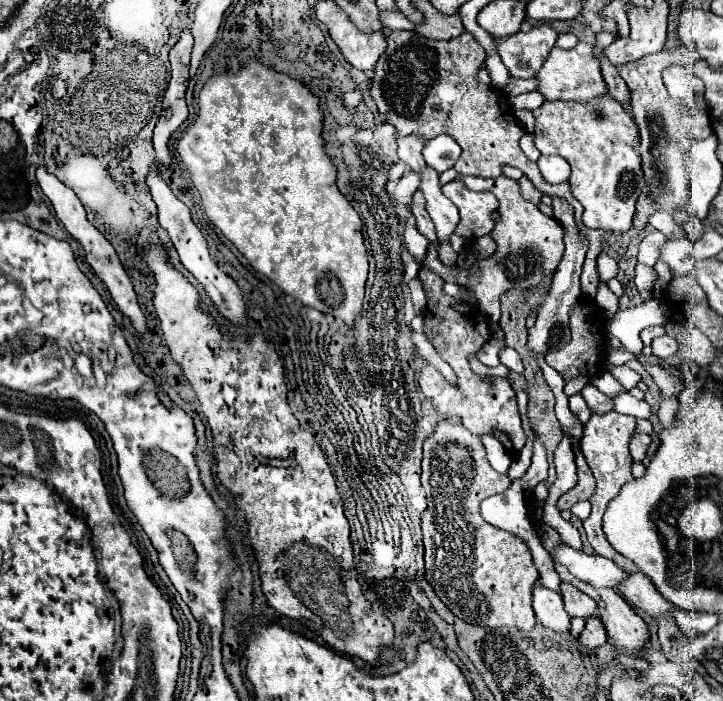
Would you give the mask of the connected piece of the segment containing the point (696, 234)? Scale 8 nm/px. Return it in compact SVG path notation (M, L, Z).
M689 216L689 218L685 220L685 226L683 226L683 228L685 228L689 240L699 240L699 238L703 236L703 232L705 232L703 222L701 222L697 216Z

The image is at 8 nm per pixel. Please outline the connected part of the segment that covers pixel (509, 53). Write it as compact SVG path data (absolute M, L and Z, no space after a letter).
M539 24L529 32L517 32L509 38L501 38L497 42L497 50L511 76L533 78L549 50L555 46L555 40L557 32L547 24Z

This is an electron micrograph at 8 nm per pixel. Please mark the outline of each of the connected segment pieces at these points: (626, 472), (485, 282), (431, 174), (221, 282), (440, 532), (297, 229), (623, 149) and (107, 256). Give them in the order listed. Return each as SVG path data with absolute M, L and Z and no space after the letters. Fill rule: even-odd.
M613 410L605 412L605 414L591 414L589 422L585 424L583 438L581 438L581 452L589 464L595 480L597 480L597 490L591 498L593 510L591 510L591 516L587 520L583 520L583 530L587 534L587 540L593 546L593 550L605 558L611 558L625 572L635 572L635 564L631 560L625 560L625 556L621 556L613 546L609 546L609 542L605 540L603 528L601 528L601 518L603 518L607 504L619 494L621 486L627 484L629 480L633 480L631 472L633 460L629 451L629 440L633 436L635 422L637 422L635 416L625 416L625 414L619 414Z
M461 176L461 180L471 190L487 190L497 196L501 222L491 232L493 240L497 242L497 250L489 258L477 260L475 265L469 269L449 268L449 266L441 264L437 250L431 244L423 264L429 270L433 270L435 274L439 274L445 282L455 282L459 286L467 286L479 300L479 304L481 304L479 310L487 316L490 323L498 323L501 317L499 298L503 292L507 292L511 288L519 288L519 290L535 288L547 276L555 274L555 270L561 262L561 256L563 256L563 226L555 218L545 216L535 204L523 200L519 194L519 184L511 178L505 178L505 176L497 176L497 178Z
M425 166L421 172L421 178L423 178L421 190L427 200L427 212L437 230L437 240L439 240L439 244L445 244L445 242L449 242L449 236L455 232L455 226L459 222L457 206L453 206L449 202L449 198L443 196L441 184L439 184L439 174L433 168Z
M153 170L149 176L147 176L147 184L151 188L151 194L153 194L153 200L159 208L159 224L167 230L179 258L181 258L181 264L195 276L195 280L205 288L205 294L211 298L211 302L215 304L217 312L227 318L229 322L233 324L245 324L247 322L247 306L245 306L245 300L241 296L241 290L237 288L235 280L229 278L223 270L219 270L219 266L211 260L211 254L209 254L209 248L207 248L207 242L201 234L201 230L195 226L195 222L191 220L191 214L189 214L189 208L175 198L175 194L171 192L171 188L159 178L159 174Z
M439 420L433 434L425 438L421 468L421 484L429 486L429 506L421 516L425 578L435 594L469 624L531 630L535 626L531 590L539 582L539 572L529 546L519 536L499 530L479 516L479 504L493 494L503 494L509 488L509 476L491 468L479 436L449 420Z
M249 62L247 68L241 68L237 74L217 74L209 78L199 94L199 114L193 126L189 126L183 134L183 138L177 144L177 152L181 156L183 166L189 170L191 180L195 188L201 194L201 202L205 208L207 218L223 232L223 236L237 246L237 250L247 258L247 262L257 270L259 274L267 276L271 282L275 282L285 294L297 298L303 302L303 306L317 308L323 314L333 314L335 318L341 318L347 326L353 326L357 314L363 308L363 296L365 296L365 282L367 282L367 250L363 244L363 232L361 232L361 218L359 214L351 208L351 204L345 200L345 196L337 190L335 178L335 166L331 164L329 156L323 150L323 138L321 138L321 128L323 128L323 112L319 110L319 98L315 98L299 80L289 78L287 74L273 72L271 68L259 64L259 62Z
M609 94L593 102L555 100L543 102L535 116L535 146L541 154L563 156L571 166L569 186L583 204L583 222L587 228L605 228L609 232L627 232L635 214L635 202L645 184L641 156L637 154L639 130L631 114Z
M39 166L39 168L37 168L37 182L39 182L43 194L51 200L51 204L53 204L53 208L55 208L55 214L57 214L57 218L63 222L65 230L83 246L83 250L85 250L85 260L89 262L89 266L93 268L93 272L105 282L107 290L111 292L113 302L119 306L119 310L121 310L125 316L131 318L135 330L137 330L139 334L143 334L143 332L145 332L145 316L143 316L143 312L141 312L141 308L139 308L139 304L137 304L137 296L135 296L133 284L131 284L127 272L123 270L123 266L121 266L121 262L119 262L119 258L117 258L115 248L113 248L113 246L109 244L109 240L87 220L85 208L83 208L81 200L75 196L75 192L73 192L71 188L67 188L61 180L57 180L53 174L49 174L45 166Z

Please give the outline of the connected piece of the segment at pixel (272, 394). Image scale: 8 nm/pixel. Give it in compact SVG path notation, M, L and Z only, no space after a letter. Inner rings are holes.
M153 246L145 252L143 260L149 264L153 276L155 276L155 282L157 282L157 288L155 288L155 298L153 298L153 304L155 304L155 310L157 310L157 316L161 320L161 330L163 330L163 338L165 338L165 344L169 346L171 350L171 356L173 360L183 368L183 374L185 378L191 382L193 390L197 392L197 398L201 400L201 410L203 414L207 416L207 424L211 428L211 434L213 434L213 444L215 444L215 458L217 458L217 476L219 476L219 482L235 496L237 500L237 506L245 512L245 518L247 518L247 524L249 524L249 538L251 538L251 546L255 550L255 556L259 560L259 576L261 576L261 588L263 588L263 594L267 596L269 604L279 610L281 614L289 616L289 618L295 618L295 620L301 620L301 618L307 618L307 620L313 620L317 626L319 626L319 632L323 636L323 640L333 648L333 650L339 650L339 652L345 652L349 656L357 656L373 666L379 664L379 656L381 656L381 650L385 646L391 646L393 644L393 638L395 638L395 632L393 632L393 624L389 618L385 618L383 614L377 614L371 610L371 604L365 600L363 592L361 592L361 586L357 582L357 570L355 570L355 562L353 562L353 546L351 546L351 540L349 540L349 522L343 514L343 502L341 502L341 496L337 492L337 486L335 486L335 480L333 480L333 474L329 470L329 464L325 462L325 456L321 452L321 448L317 446L313 434L301 430L297 418L293 416L289 404L287 404L287 386L285 386L285 380L283 380L283 362L281 358L277 356L275 348L267 342L267 338L263 336L261 330L255 330L253 332L253 340L239 340L239 338L231 338L231 340L225 340L221 336L221 332L217 330L217 326L211 326L207 330L201 328L201 302L199 302L199 294L195 290L193 284L189 284L183 274L179 270L175 270L175 266L167 260L167 254L161 246ZM229 386L235 390L235 400L233 404L229 406L223 398L223 388Z

